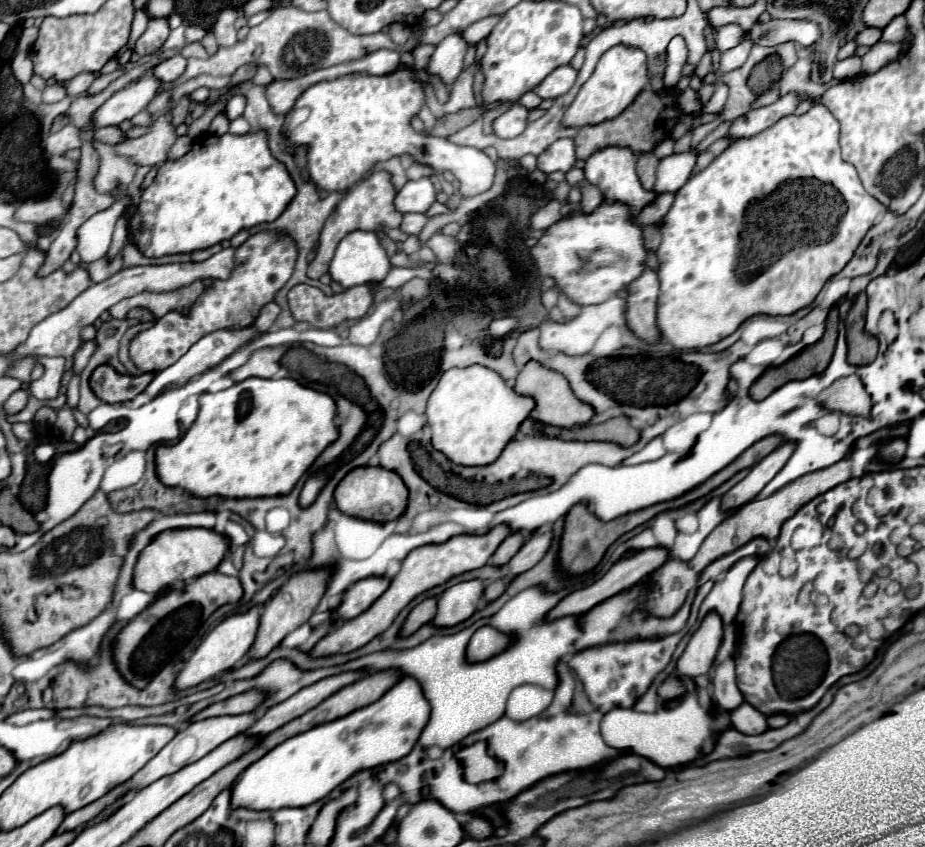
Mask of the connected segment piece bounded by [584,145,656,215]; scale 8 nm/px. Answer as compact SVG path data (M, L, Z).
M612 145L612 147L604 147L604 149L598 149L596 153L592 153L586 159L586 165L584 165L586 181L592 183L592 185L598 185L600 191L602 191L602 195L604 195L604 199L626 203L632 209L634 215L640 213L644 205L648 205L650 201L656 199L654 191L646 191L640 185L640 179L636 175L636 161L638 161L638 155L630 147Z

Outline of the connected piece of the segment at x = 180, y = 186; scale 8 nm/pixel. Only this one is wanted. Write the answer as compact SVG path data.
M266 133L248 135L202 135L194 141L192 149L180 159L170 159L158 167L154 183L142 193L140 205L128 217L128 243L138 247L146 257L162 257L174 253L192 253L208 249L224 239L232 239L242 229L250 229L258 223L276 221L288 203L294 199L296 187L286 167L276 161L268 149Z

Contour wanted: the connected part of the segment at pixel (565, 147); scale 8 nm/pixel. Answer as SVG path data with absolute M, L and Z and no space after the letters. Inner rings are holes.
M556 139L556 143L552 143L548 147L548 151L538 155L538 169L542 169L544 173L570 171L574 161L576 161L574 141L572 139Z

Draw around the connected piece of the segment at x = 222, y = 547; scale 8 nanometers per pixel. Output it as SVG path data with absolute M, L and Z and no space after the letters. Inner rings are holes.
M168 529L158 533L138 555L136 567L134 567L134 579L132 585L138 591L156 593L164 587L168 587L172 581L186 581L200 577L204 573L210 573L218 567L218 563L224 559L228 549L226 537L218 535L212 529Z

